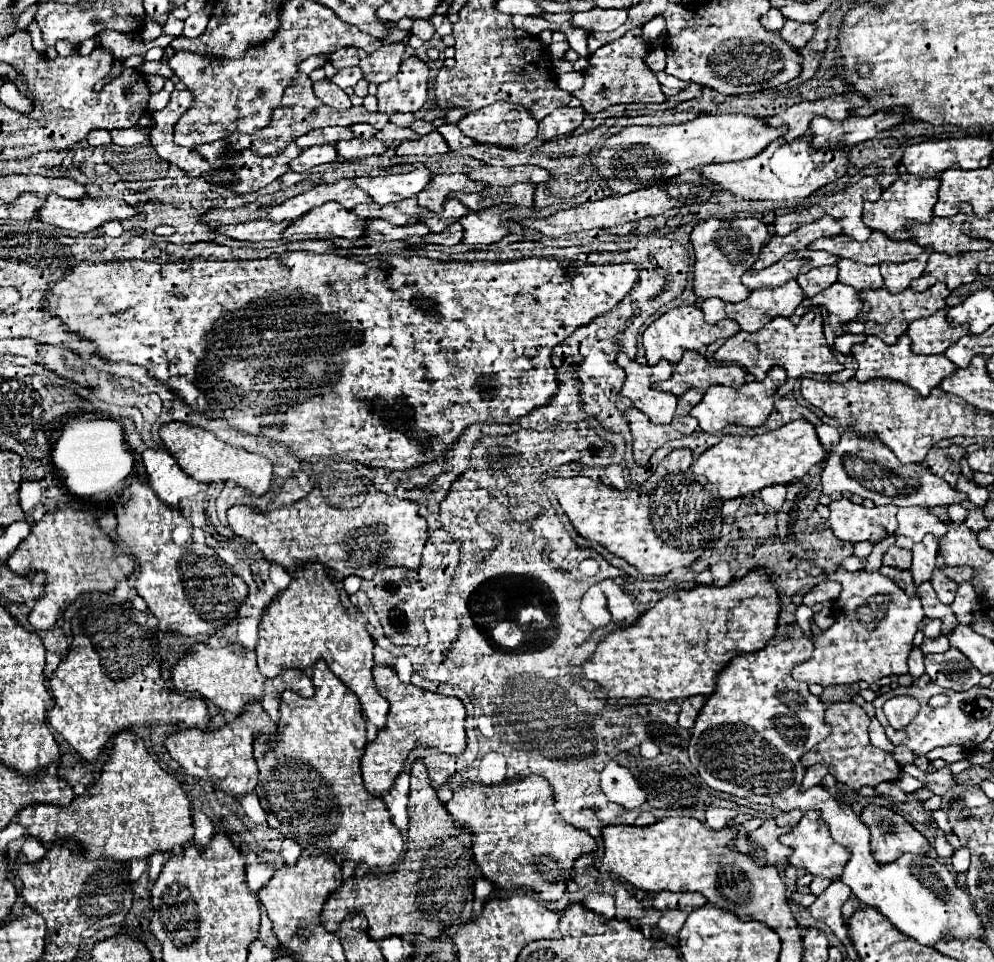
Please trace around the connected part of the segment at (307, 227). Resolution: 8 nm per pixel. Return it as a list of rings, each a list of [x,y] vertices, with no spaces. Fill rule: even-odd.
[[[329,201],[295,219],[287,229],[283,229],[281,237],[289,239],[289,235],[293,233],[311,233],[311,239],[329,239],[329,237],[357,239],[363,235],[363,231],[365,219],[343,209],[339,203]]]

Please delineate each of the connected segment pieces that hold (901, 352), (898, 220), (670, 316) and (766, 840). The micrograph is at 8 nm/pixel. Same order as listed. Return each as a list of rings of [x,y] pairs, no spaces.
[[[867,335],[867,339],[863,343],[857,343],[851,349],[853,357],[859,363],[855,379],[857,381],[893,379],[893,381],[901,381],[903,385],[909,385],[911,389],[919,391],[921,395],[929,395],[931,389],[939,387],[939,383],[957,369],[945,355],[915,355],[909,345],[911,345],[911,339],[907,335],[901,335],[897,345],[887,345],[881,339],[877,339],[875,335]]]
[[[913,175],[905,177],[905,181],[897,179],[895,183],[891,183],[889,189],[883,191],[879,201],[875,201],[875,203],[865,201],[863,221],[869,229],[879,229],[893,239],[909,239],[905,221],[917,219],[921,223],[929,223],[933,219],[933,205],[937,203],[937,189],[939,189],[939,179],[921,179],[921,177],[913,177]]]
[[[685,305],[685,307],[675,307],[663,313],[659,319],[655,319],[643,333],[643,349],[645,349],[645,359],[649,365],[655,365],[659,359],[667,359],[669,363],[677,363],[681,355],[691,349],[699,351],[701,347],[713,343],[715,339],[727,339],[739,331],[739,323],[725,319],[721,323],[709,325],[703,321],[703,311],[695,305]]]
[[[767,817],[759,829],[739,837],[735,841],[735,849],[749,855],[755,863],[761,865],[777,865],[789,859],[791,849],[779,843],[779,835],[783,833],[781,827],[775,825],[773,817]]]

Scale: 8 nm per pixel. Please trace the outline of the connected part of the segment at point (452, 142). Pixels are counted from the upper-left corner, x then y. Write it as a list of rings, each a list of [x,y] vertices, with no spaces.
[[[441,125],[441,127],[437,127],[437,131],[443,135],[443,139],[447,141],[447,145],[449,145],[451,151],[457,151],[457,149],[461,149],[461,147],[467,147],[467,145],[473,145],[473,143],[475,143],[473,139],[465,137],[465,135],[457,129],[457,125]]]

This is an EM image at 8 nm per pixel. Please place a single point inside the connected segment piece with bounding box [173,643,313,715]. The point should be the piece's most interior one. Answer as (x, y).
(228, 677)

